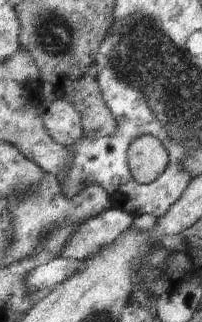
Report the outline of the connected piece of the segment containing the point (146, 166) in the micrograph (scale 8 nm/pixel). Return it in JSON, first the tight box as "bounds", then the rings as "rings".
{"bounds":[126,136,168,184],"rings":[[[141,136],[128,145],[126,162],[131,177],[137,183],[146,184],[165,169],[168,155],[156,137]]]}

